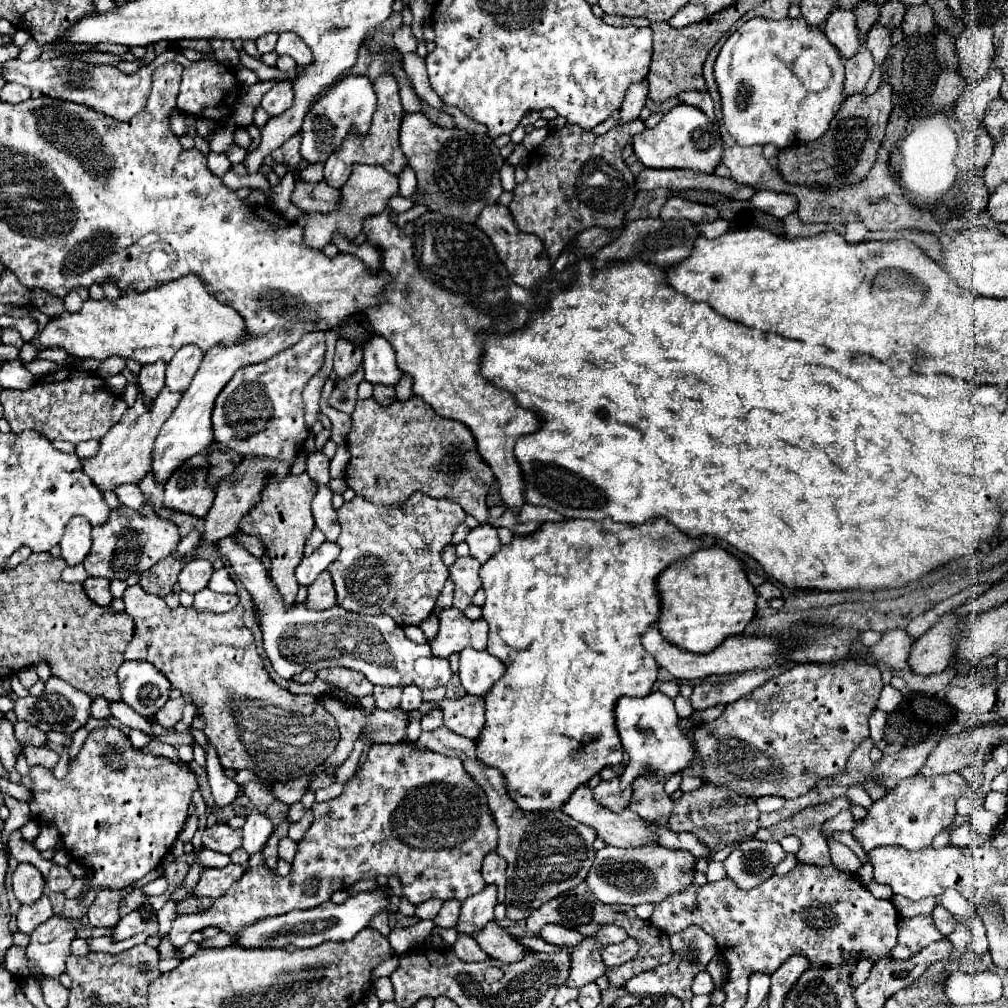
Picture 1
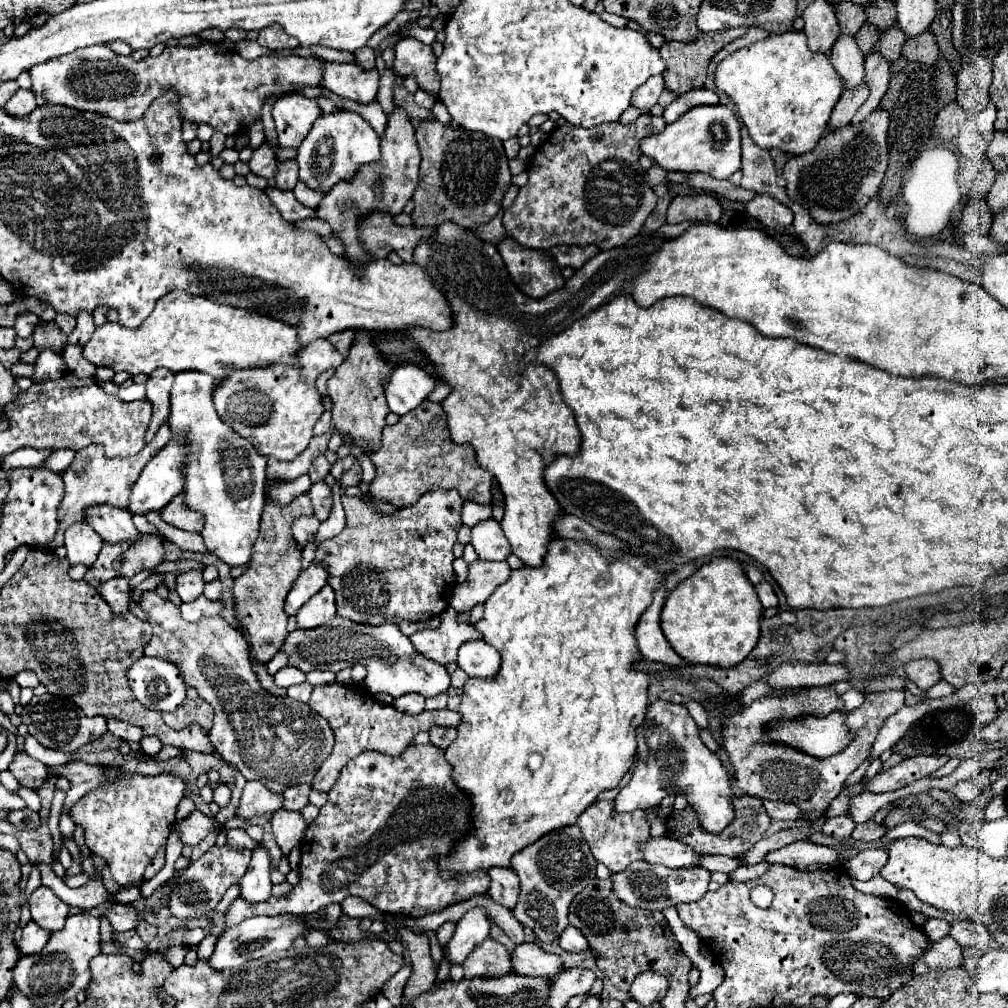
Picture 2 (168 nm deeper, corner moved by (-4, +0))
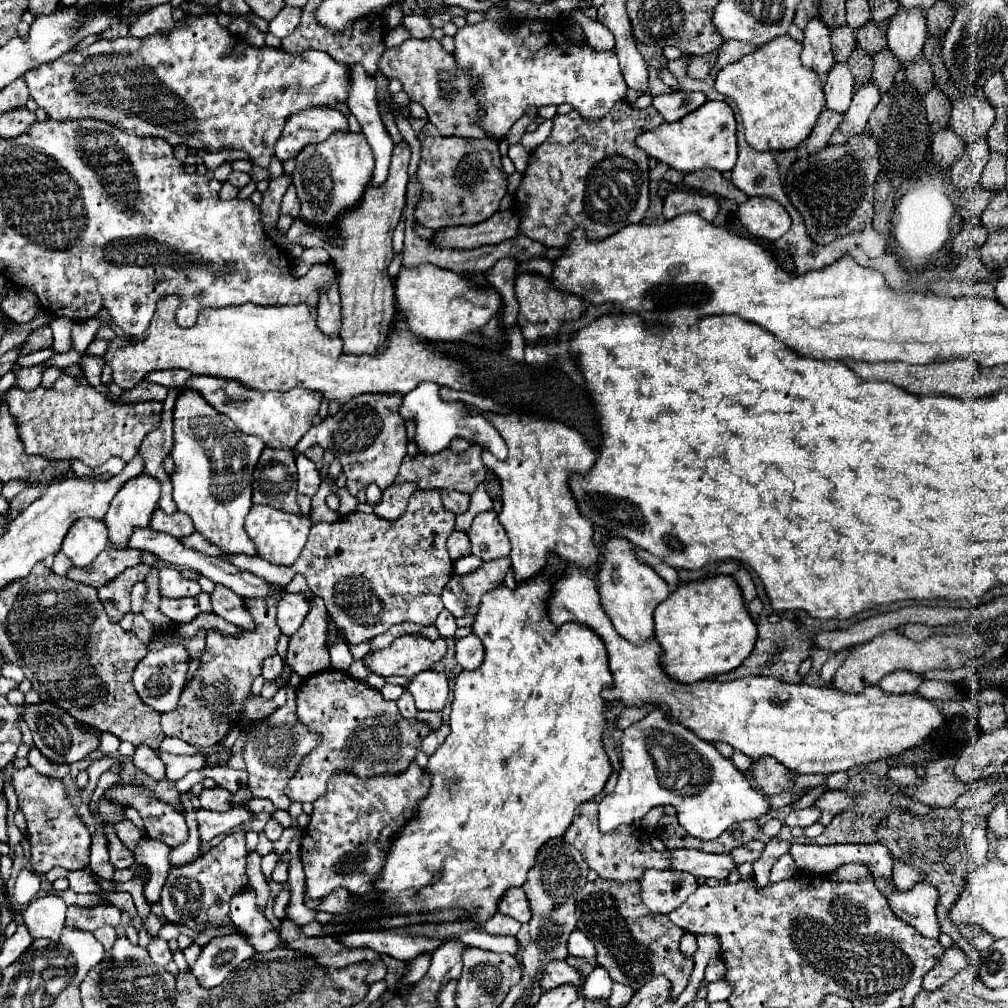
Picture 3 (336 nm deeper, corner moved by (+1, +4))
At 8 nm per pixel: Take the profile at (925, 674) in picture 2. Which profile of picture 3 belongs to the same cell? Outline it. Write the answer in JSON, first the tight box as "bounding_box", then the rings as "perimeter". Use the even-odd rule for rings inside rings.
{"bounding_box":[879,671,923,695],"perimeter":[[[895,671],[891,675],[885,675],[883,681],[879,681],[879,689],[885,695],[899,695],[899,693],[915,693],[917,687],[923,683],[923,679],[909,671]]]}

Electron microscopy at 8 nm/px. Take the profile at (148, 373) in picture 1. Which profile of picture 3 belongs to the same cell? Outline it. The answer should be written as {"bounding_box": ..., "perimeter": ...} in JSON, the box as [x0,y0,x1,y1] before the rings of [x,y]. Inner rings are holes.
{"bounding_box":[139,389,177,515],"perimeter":[[[169,389],[169,395],[163,403],[163,419],[159,423],[159,427],[155,431],[151,431],[151,435],[147,435],[147,439],[141,443],[139,455],[143,457],[143,473],[157,479],[161,483],[161,499],[159,499],[159,509],[167,511],[169,515],[177,511],[175,501],[171,499],[171,483],[169,483],[169,475],[163,469],[163,461],[169,457],[171,449],[173,449],[173,407],[177,401],[177,391]]]}

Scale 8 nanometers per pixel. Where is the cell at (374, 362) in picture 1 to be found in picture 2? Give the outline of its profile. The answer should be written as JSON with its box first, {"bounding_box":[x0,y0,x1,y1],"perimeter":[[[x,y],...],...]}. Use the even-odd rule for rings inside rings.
{"bounding_box":[384,363,436,415],"perimeter":[[[400,363],[392,367],[388,379],[384,379],[388,407],[396,415],[404,415],[418,407],[434,387],[436,381],[416,363]]]}

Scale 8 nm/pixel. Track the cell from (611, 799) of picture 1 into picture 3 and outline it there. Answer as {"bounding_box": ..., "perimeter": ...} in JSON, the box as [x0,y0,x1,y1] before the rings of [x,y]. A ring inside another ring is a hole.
{"bounding_box":[563,801,671,883],"perimeter":[[[587,801],[577,807],[575,819],[567,833],[563,835],[565,843],[571,843],[587,861],[589,869],[593,869],[601,879],[627,883],[627,881],[639,881],[647,869],[671,869],[671,853],[659,853],[647,843],[647,833],[643,829],[635,829],[633,825],[627,825],[623,831],[609,831],[601,833],[597,827],[597,803]]]}

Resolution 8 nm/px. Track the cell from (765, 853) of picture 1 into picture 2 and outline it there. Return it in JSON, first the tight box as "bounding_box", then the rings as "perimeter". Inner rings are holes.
{"bounding_box":[764,841,838,871],"perimeter":[[[796,841],[782,849],[766,853],[764,859],[770,865],[782,863],[782,865],[790,865],[790,867],[796,867],[802,871],[808,871],[808,869],[814,871],[820,867],[834,865],[838,861],[838,855],[836,855],[836,851],[832,851],[830,847],[824,847],[824,845],[816,845],[810,841]]]}

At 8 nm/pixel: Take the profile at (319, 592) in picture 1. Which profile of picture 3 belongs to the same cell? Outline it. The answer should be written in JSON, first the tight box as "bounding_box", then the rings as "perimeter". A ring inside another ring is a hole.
{"bounding_box":[285,599,329,679],"perimeter":[[[313,599],[311,611],[303,621],[303,627],[291,637],[285,663],[291,673],[307,679],[319,671],[329,669],[329,653],[325,649],[327,641],[327,609],[323,601]]]}

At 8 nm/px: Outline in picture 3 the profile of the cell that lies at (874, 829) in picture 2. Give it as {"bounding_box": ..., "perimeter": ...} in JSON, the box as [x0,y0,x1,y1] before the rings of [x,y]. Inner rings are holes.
{"bounding_box":[813,791,855,825],"perimeter":[[[825,791],[813,805],[821,811],[819,823],[827,825],[832,819],[841,813],[843,810],[848,809],[855,800],[852,793],[843,793],[843,791]]]}

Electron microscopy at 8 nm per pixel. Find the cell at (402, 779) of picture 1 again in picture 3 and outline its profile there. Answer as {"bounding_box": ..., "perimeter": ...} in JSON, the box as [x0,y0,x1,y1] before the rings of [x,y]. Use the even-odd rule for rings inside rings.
{"bounding_box":[301,763,431,899],"perimeter":[[[411,763],[411,767],[399,775],[381,775],[373,779],[333,775],[327,783],[327,793],[313,803],[311,821],[301,843],[309,897],[323,899],[339,887],[357,895],[369,893],[383,869],[391,839],[415,817],[417,805],[427,795],[429,787],[431,781],[417,763]]]}

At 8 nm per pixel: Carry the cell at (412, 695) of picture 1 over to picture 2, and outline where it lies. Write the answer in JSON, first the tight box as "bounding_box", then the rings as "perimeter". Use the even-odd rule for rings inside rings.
{"bounding_box":[392,693,424,715],"perimeter":[[[410,693],[410,695],[402,695],[396,697],[392,703],[398,711],[404,711],[408,715],[418,715],[424,711],[424,697],[420,693]]]}

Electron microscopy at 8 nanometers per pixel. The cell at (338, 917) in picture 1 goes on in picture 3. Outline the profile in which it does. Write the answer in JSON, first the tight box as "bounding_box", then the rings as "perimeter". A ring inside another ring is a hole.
{"bounding_box":[191,933,253,989],"perimeter":[[[233,933],[215,937],[203,947],[199,959],[191,967],[191,973],[197,977],[201,987],[213,989],[229,977],[229,971],[237,969],[249,957],[253,957],[253,951],[247,947],[247,939],[243,939],[243,935]]]}

